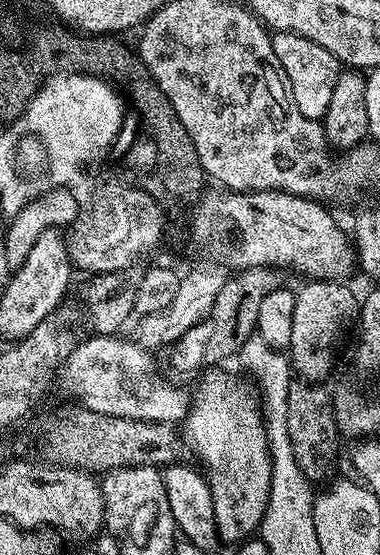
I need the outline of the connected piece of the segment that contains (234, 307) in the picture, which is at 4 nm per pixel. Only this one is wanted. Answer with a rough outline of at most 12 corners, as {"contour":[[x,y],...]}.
{"contour":[[277,268],[227,275],[209,314],[169,345],[171,370],[198,374],[255,335]]}

